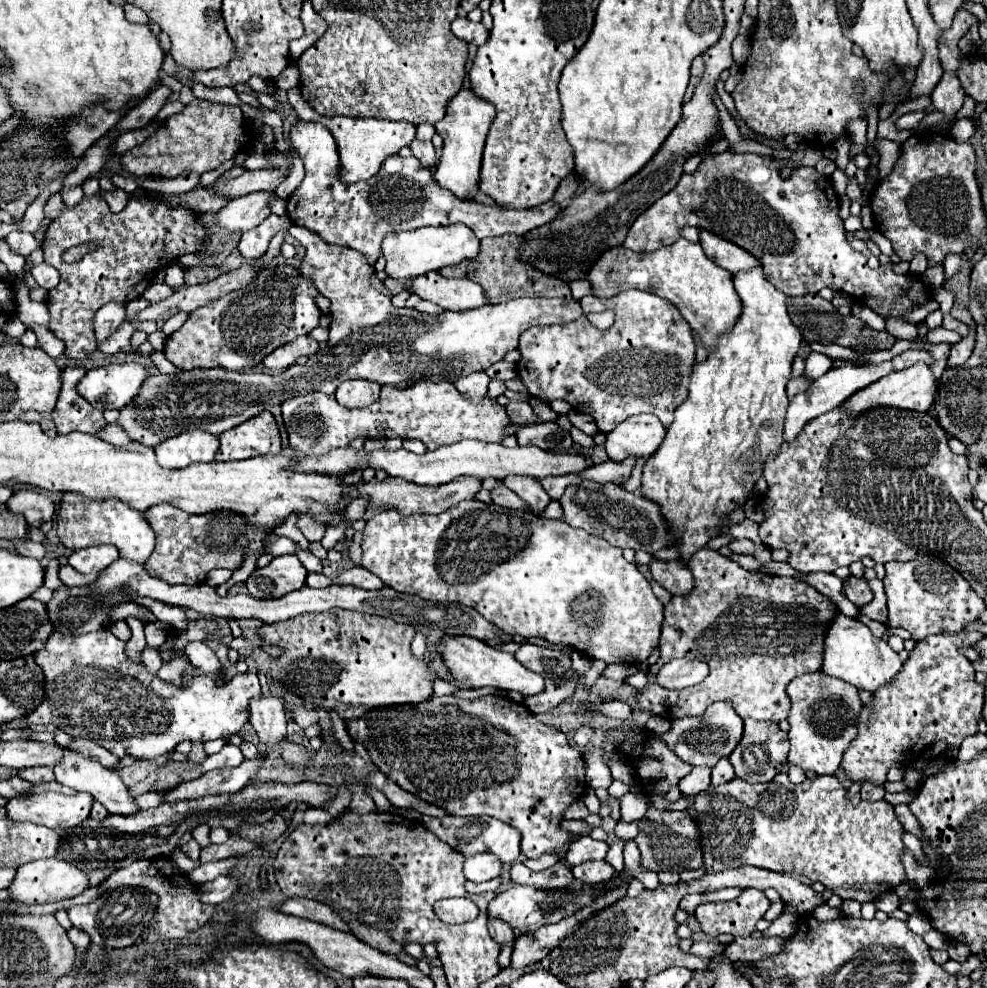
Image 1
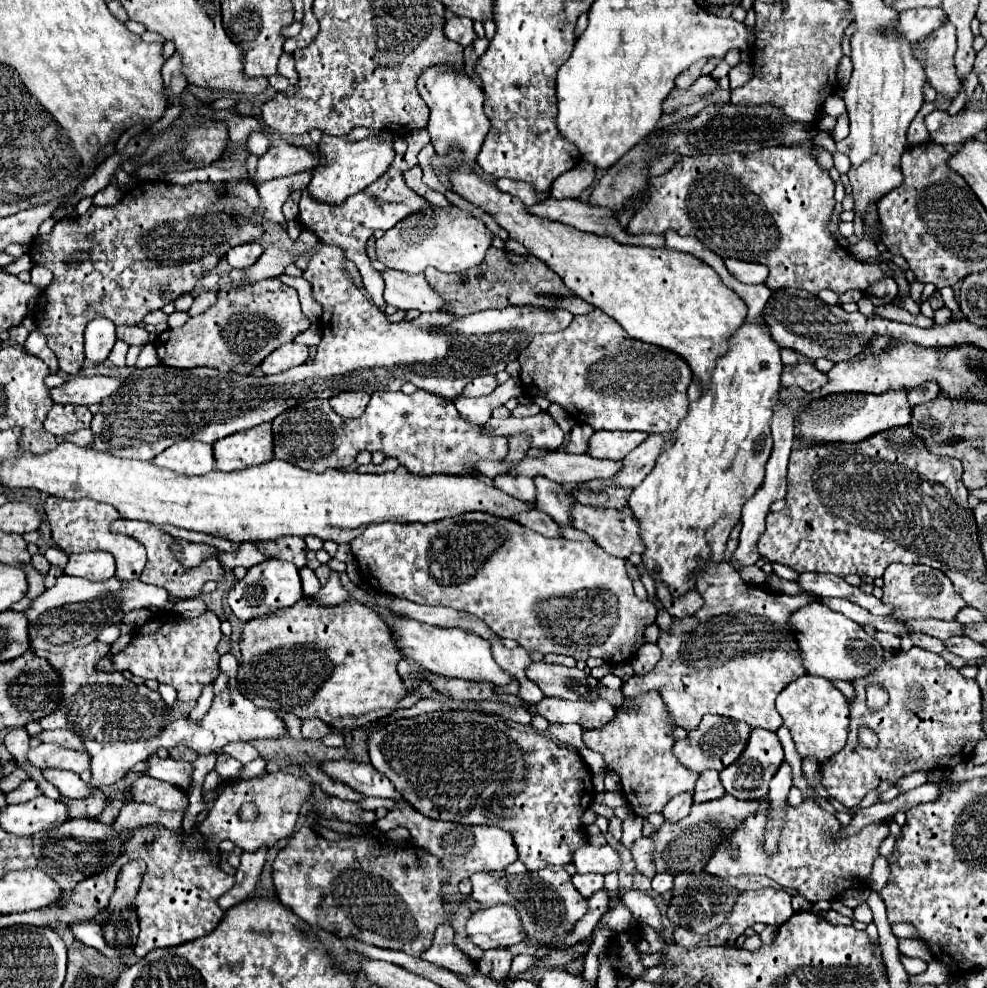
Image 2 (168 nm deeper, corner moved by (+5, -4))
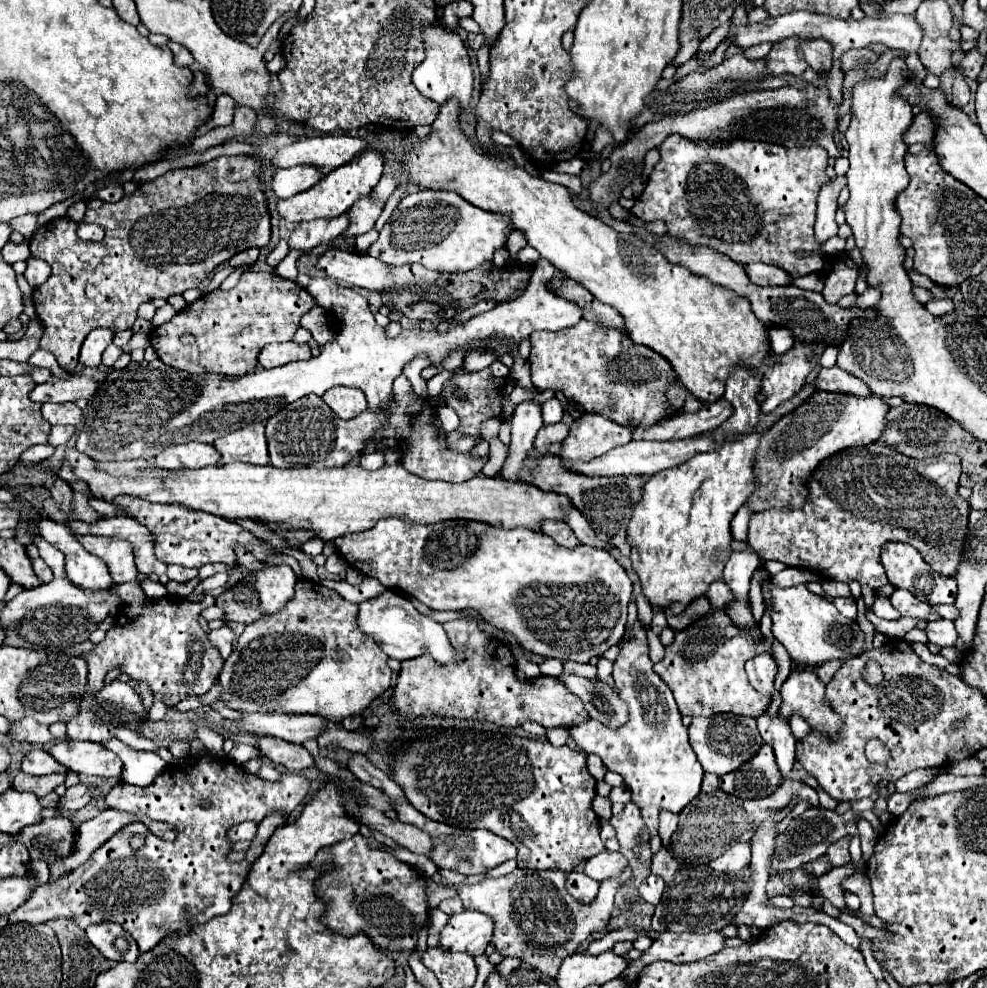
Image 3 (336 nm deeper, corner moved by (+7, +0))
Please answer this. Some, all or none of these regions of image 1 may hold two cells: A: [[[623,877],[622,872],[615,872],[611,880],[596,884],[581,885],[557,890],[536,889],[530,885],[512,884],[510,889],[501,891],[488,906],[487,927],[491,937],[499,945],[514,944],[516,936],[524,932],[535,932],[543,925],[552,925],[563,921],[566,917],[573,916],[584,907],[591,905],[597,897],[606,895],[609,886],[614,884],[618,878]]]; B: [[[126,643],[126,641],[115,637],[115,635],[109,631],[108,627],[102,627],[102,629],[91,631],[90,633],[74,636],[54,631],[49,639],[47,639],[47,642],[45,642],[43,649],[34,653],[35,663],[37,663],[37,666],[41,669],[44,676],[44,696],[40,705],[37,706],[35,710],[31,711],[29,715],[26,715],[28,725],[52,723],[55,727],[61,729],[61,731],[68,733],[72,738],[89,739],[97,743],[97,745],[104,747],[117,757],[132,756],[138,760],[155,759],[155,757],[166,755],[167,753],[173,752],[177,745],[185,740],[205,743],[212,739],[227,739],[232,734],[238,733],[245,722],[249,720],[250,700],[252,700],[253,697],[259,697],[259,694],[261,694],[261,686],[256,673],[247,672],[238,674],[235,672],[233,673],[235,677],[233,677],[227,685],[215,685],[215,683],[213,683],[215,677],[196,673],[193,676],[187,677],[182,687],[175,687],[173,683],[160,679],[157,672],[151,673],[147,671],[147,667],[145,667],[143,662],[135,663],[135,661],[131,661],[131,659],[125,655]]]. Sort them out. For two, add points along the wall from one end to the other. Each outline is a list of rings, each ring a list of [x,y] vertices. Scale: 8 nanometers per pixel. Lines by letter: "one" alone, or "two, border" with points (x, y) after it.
A: two, border (488, 917), (501, 918), (516, 935)
B: one

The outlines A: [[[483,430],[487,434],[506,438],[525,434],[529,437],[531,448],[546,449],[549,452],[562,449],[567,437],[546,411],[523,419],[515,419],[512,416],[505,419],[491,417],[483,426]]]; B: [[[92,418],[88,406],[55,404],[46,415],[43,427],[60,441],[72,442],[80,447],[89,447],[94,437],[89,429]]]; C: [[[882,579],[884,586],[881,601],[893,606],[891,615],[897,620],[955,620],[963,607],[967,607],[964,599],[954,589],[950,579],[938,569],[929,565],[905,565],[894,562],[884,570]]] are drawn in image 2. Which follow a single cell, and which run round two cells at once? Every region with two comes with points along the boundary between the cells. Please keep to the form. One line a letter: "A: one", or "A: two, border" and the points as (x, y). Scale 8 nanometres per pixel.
A: one
B: two, border (88, 428), (69, 432), (60, 439)
C: one

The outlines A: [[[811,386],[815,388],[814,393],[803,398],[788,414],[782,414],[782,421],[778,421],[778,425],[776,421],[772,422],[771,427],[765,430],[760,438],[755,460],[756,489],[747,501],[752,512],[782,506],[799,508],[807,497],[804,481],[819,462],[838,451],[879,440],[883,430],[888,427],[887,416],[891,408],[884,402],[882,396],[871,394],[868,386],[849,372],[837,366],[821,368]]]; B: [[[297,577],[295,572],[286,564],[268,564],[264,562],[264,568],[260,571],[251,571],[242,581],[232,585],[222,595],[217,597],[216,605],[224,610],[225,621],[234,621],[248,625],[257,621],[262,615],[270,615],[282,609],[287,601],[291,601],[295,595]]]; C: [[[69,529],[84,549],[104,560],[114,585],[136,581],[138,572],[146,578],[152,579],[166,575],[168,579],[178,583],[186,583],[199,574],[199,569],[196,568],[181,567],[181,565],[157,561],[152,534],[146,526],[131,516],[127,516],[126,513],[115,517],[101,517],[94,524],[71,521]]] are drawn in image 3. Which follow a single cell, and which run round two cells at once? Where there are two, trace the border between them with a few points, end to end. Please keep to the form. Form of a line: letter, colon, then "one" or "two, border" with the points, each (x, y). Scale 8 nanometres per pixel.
A: two, border (815, 390), (845, 392), (858, 396), (870, 394)
B: one
C: two, border (73, 534), (89, 533), (124, 538), (133, 548), (134, 562), (138, 571)

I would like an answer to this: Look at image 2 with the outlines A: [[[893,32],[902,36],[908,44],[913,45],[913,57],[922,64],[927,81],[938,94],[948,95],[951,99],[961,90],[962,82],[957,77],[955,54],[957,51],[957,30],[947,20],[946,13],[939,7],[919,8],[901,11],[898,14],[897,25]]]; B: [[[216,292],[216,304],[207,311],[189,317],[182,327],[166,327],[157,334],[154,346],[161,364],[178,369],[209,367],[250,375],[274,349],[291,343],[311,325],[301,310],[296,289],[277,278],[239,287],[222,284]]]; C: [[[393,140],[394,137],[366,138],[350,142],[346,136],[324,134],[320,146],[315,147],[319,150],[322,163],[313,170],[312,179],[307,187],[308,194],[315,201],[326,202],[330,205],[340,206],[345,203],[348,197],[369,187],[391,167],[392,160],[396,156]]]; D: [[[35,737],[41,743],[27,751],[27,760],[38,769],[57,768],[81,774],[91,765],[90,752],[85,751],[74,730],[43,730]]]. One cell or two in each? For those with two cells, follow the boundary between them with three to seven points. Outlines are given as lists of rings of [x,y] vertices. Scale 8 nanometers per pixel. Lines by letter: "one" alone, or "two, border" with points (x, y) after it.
A: two, border (947, 20), (920, 42), (913, 45)
B: one
C: one
D: two, border (41, 743), (52, 742), (84, 751)

